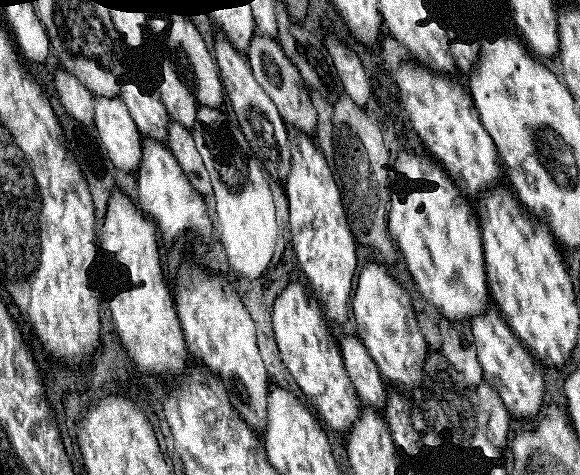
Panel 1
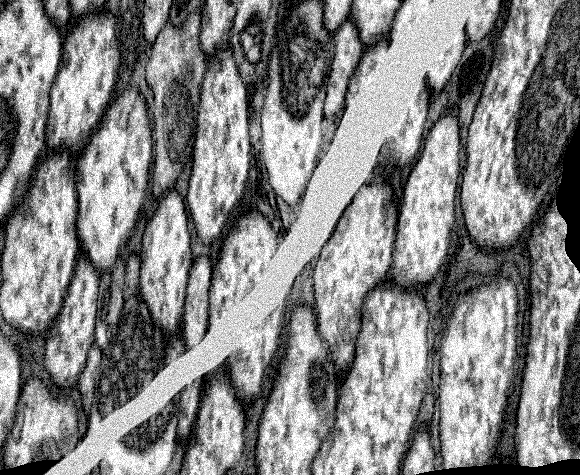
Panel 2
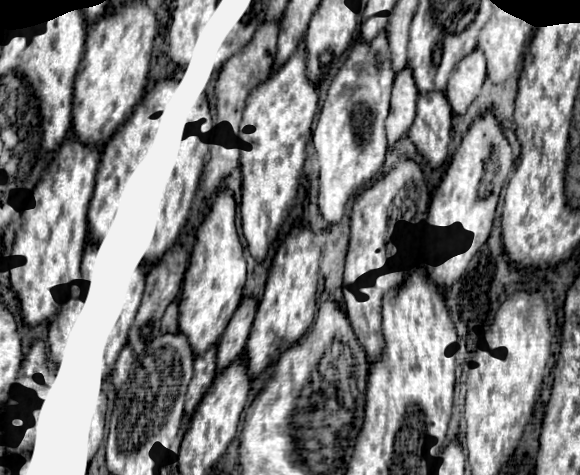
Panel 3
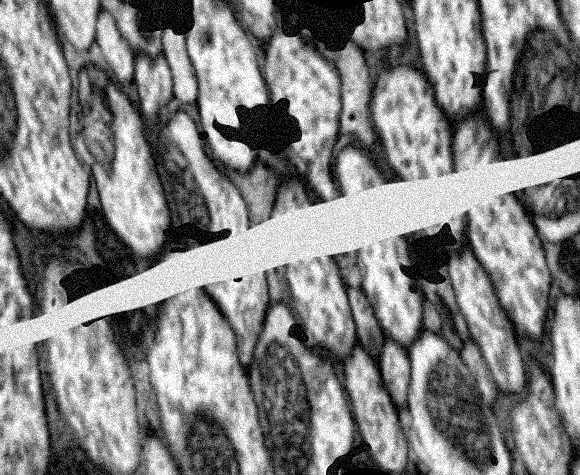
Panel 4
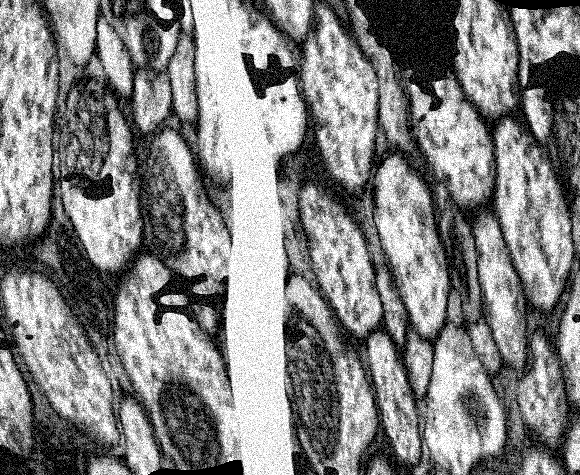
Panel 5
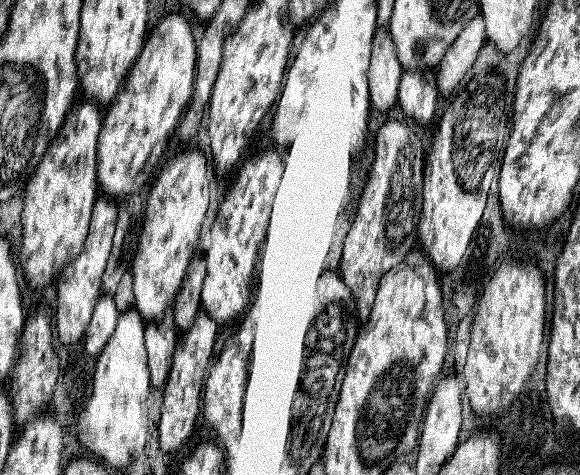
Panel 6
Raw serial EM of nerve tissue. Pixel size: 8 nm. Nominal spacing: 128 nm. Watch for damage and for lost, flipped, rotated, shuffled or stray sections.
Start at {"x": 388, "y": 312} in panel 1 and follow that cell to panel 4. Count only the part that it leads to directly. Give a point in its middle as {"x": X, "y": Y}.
{"x": 392, "y": 284}

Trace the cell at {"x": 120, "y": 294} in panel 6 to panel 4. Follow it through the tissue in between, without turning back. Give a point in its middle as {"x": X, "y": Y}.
{"x": 433, "y": 323}

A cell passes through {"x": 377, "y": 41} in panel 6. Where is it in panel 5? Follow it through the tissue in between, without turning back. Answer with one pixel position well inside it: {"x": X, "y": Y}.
{"x": 181, "y": 70}

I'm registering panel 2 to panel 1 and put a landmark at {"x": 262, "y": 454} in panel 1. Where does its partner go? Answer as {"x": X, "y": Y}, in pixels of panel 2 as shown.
{"x": 343, "y": 414}

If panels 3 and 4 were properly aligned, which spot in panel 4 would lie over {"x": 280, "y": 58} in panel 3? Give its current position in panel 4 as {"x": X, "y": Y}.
{"x": 304, "y": 43}

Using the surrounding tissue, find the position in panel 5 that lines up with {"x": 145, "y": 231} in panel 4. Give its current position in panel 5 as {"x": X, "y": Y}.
{"x": 111, "y": 252}

